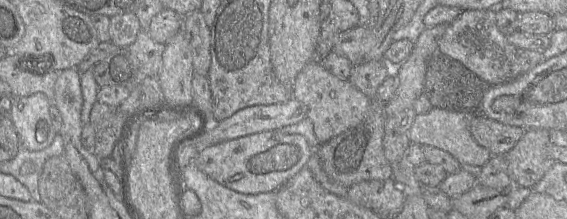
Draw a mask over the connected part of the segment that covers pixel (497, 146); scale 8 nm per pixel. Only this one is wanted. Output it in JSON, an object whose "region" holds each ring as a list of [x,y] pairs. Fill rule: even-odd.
{"region":[[[476,114],[471,120],[470,132],[473,139],[494,156],[505,155],[510,151],[521,139],[525,129]]]}

